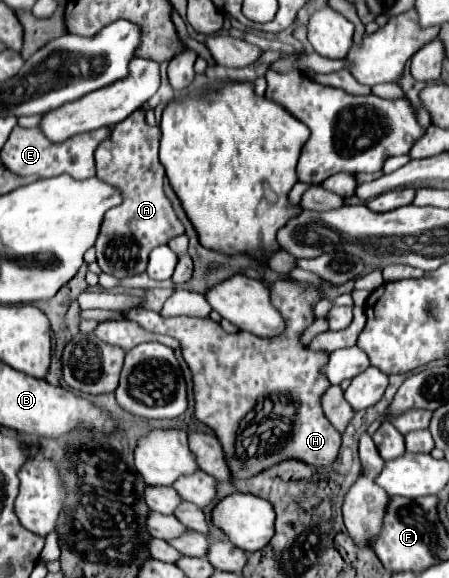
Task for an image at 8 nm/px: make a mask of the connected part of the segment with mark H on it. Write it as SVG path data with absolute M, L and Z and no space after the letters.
M279 280L271 286L271 302L283 314L287 328L285 334L277 338L257 338L249 332L229 334L221 328L219 322L207 318L193 316L173 316L165 318L159 312L147 310L143 306L123 310L121 314L129 320L139 322L143 328L153 330L157 334L173 336L181 342L183 358L189 364L195 384L195 416L203 424L207 424L223 444L229 468L235 478L249 478L281 460L299 458L313 466L329 466L337 458L337 450L341 446L341 434L333 428L333 424L325 418L319 398L331 386L325 382L321 374L321 366L327 362L327 352L313 352L299 344L299 332L305 330L313 322L311 306L323 298L317 290L301 288L297 284Z

